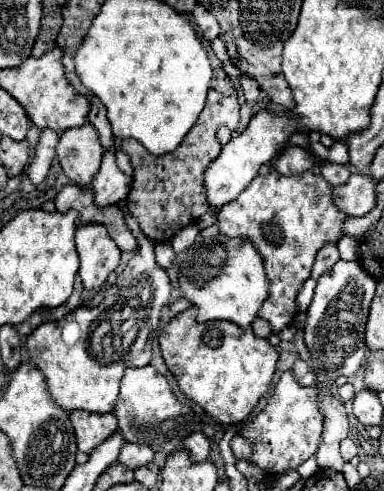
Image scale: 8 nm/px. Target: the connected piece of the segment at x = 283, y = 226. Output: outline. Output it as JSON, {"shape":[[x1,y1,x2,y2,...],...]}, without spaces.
{"shape":[[270,170,266,176,256,176,238,198,224,204,218,212,220,234,250,240,264,260,270,290,258,316,268,320,274,332,294,320,298,312,296,294,310,278,316,252,326,242,338,242,342,236,346,214,336,208,330,192,332,186,310,170,298,176,282,176,276,170]]}

